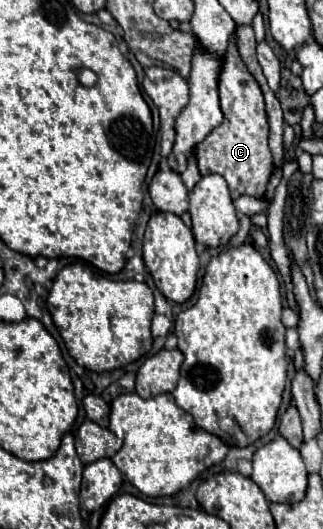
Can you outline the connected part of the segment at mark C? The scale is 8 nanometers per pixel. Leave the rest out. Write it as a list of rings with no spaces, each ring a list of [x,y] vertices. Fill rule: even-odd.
[[[233,32],[229,38],[227,52],[221,60],[219,78],[217,78],[219,102],[223,110],[223,124],[217,126],[199,146],[197,146],[197,166],[203,176],[221,174],[227,180],[231,198],[239,198],[241,194],[249,194],[255,198],[265,198],[267,182],[273,172],[273,158],[267,144],[269,124],[265,122],[265,102],[261,88],[253,74],[243,64],[237,50],[237,34]]]

